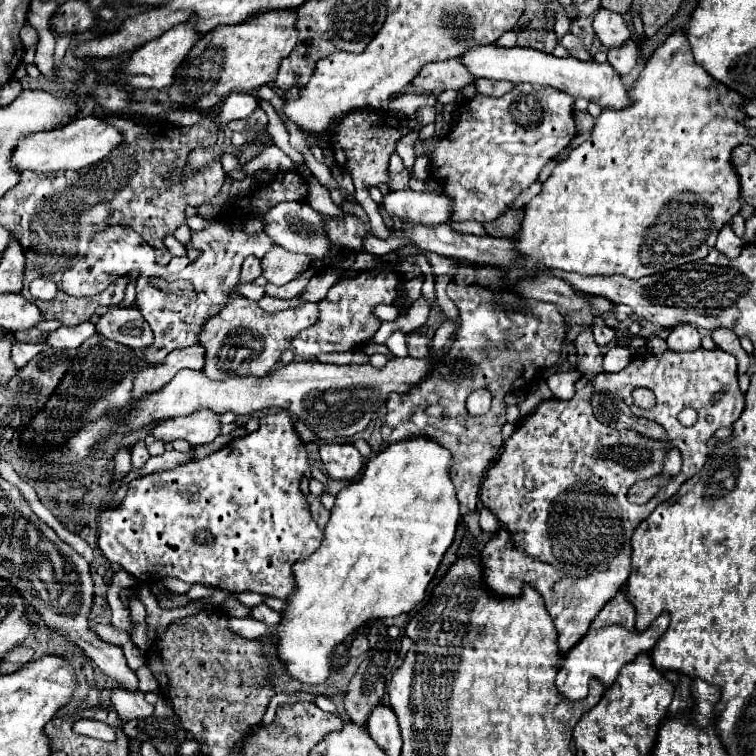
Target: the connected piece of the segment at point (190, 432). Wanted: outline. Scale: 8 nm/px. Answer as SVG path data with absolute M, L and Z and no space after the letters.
M202 409L202 413L190 413L190 417L174 417L160 423L154 427L154 435L166 443L186 439L190 445L200 445L214 441L220 425L218 413L206 413L206 409Z

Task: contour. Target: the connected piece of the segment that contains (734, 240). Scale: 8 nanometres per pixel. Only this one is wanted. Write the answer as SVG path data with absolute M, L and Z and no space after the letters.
M726 223L718 234L715 248L721 253L724 253L726 257L736 257L736 255L742 251L742 247L744 247L744 245L742 245L742 237L738 237L738 235L732 231L730 223Z

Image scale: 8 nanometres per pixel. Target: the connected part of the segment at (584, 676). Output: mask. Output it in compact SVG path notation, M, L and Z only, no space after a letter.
M662 613L658 619L654 619L650 623L650 627L646 631L628 631L628 629L624 629L624 625L606 625L602 629L588 629L588 633L582 637L582 641L578 641L564 655L564 661L560 663L560 671L556 675L558 691L570 701L580 701L582 697L588 695L590 677L596 677L606 687L612 685L624 663L634 661L636 655L654 647L654 643L660 639L660 635L668 629L668 621L670 621L670 613Z

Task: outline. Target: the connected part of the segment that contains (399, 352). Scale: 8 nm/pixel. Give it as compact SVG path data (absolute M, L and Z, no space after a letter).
M394 331L392 337L386 341L386 345L396 357L406 357L408 355L406 353L406 333L402 333L402 331Z

